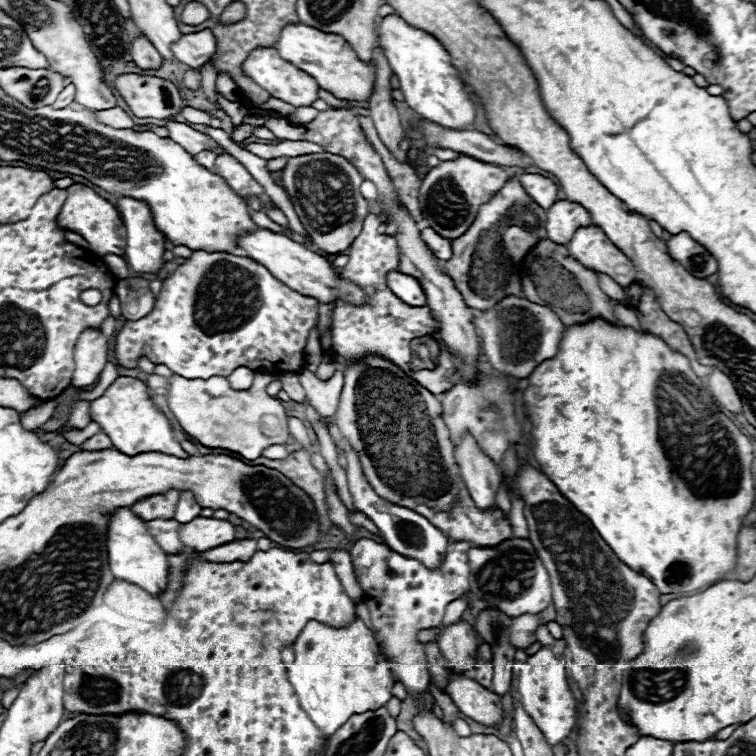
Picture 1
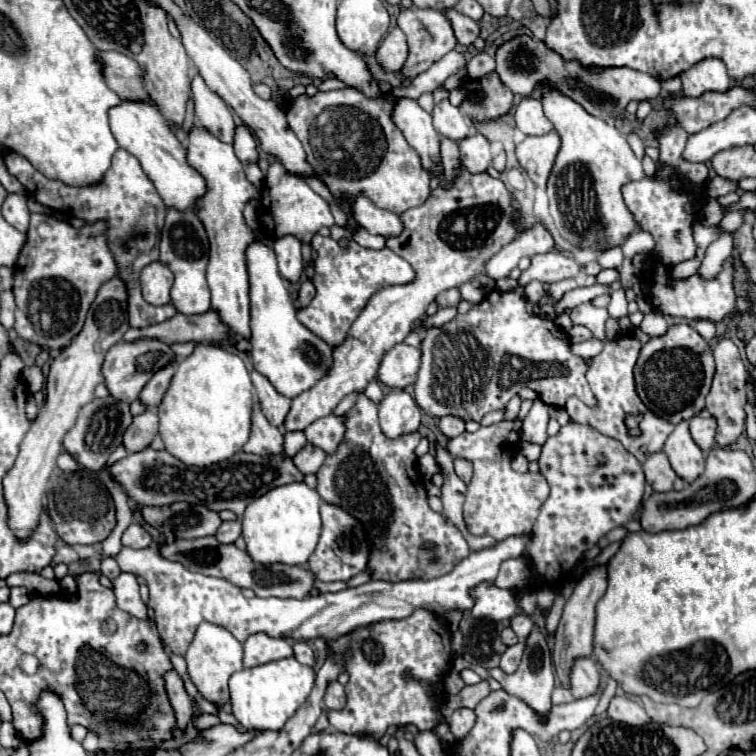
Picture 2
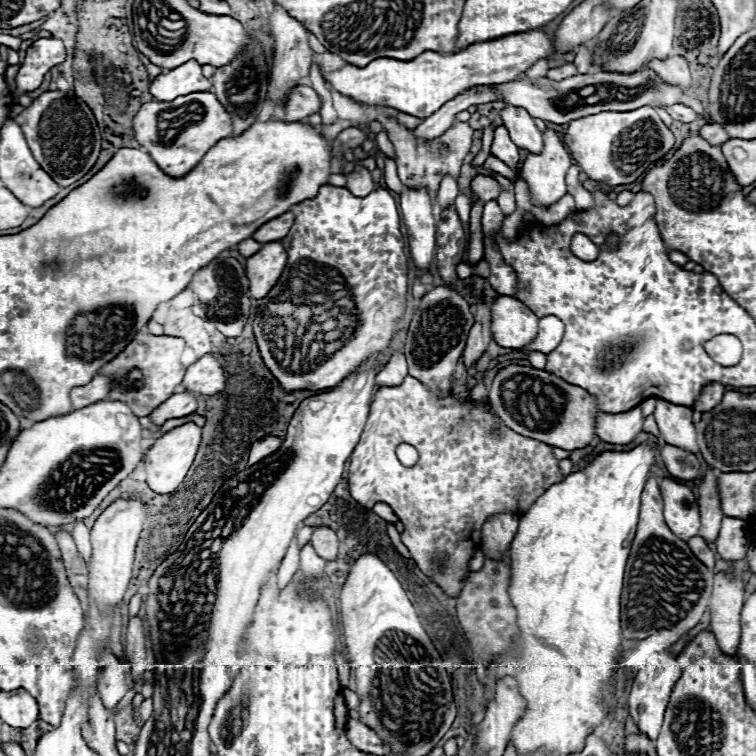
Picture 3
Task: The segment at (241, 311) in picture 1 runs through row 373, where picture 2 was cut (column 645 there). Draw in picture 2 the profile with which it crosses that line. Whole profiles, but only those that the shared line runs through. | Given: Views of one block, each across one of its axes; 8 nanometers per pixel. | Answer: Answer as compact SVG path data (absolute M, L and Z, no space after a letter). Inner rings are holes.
M666 126L656 132L660 160L656 162L656 174L644 176L642 180L634 180L622 186L622 196L632 212L634 220L638 222L640 230L650 232L656 246L648 254L648 266L642 272L644 282L648 284L646 298L650 300L652 308L664 316L678 316L688 320L710 320L722 322L726 316L736 312L738 296L734 292L734 278L736 268L732 258L728 258L716 278L702 278L698 272L688 278L674 278L672 268L684 260L692 260L696 256L696 242L694 242L694 222L700 218L698 210L690 212L688 206L700 208L700 194L706 194L706 184L710 180L708 166L704 162L690 162L682 156L684 146L688 142L688 132L682 126Z

